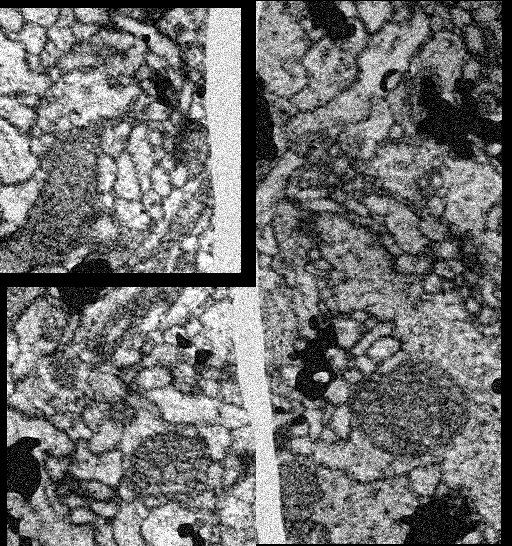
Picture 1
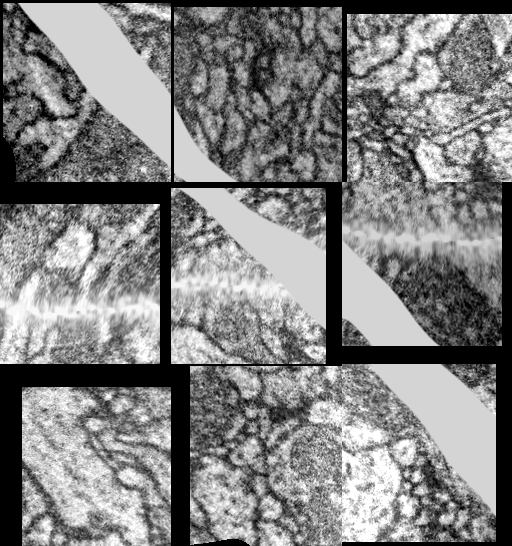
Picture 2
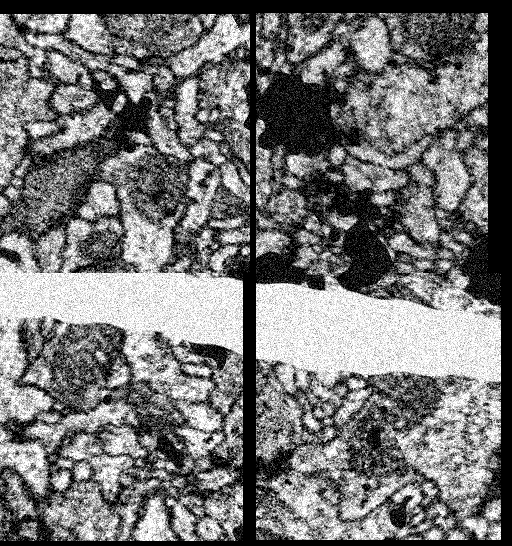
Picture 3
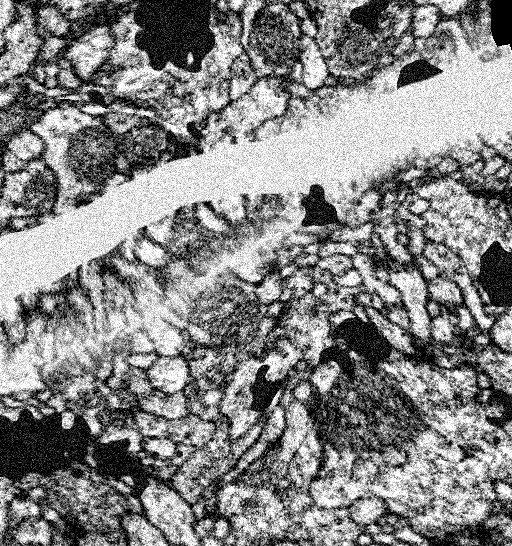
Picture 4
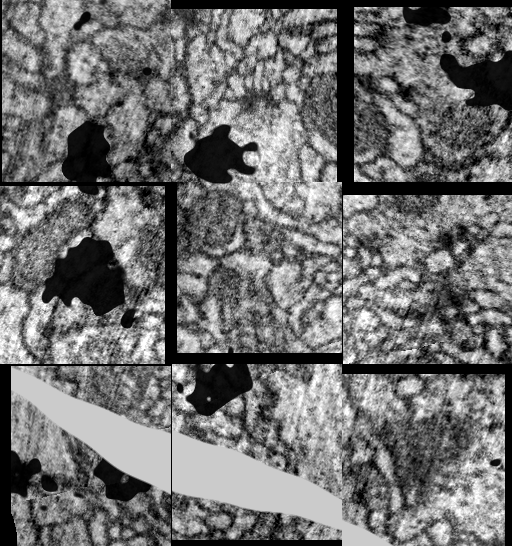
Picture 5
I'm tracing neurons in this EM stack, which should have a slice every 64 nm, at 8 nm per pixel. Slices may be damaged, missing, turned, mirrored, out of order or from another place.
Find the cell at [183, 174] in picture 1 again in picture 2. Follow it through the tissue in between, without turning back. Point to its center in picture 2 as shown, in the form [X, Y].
[260, 107]

